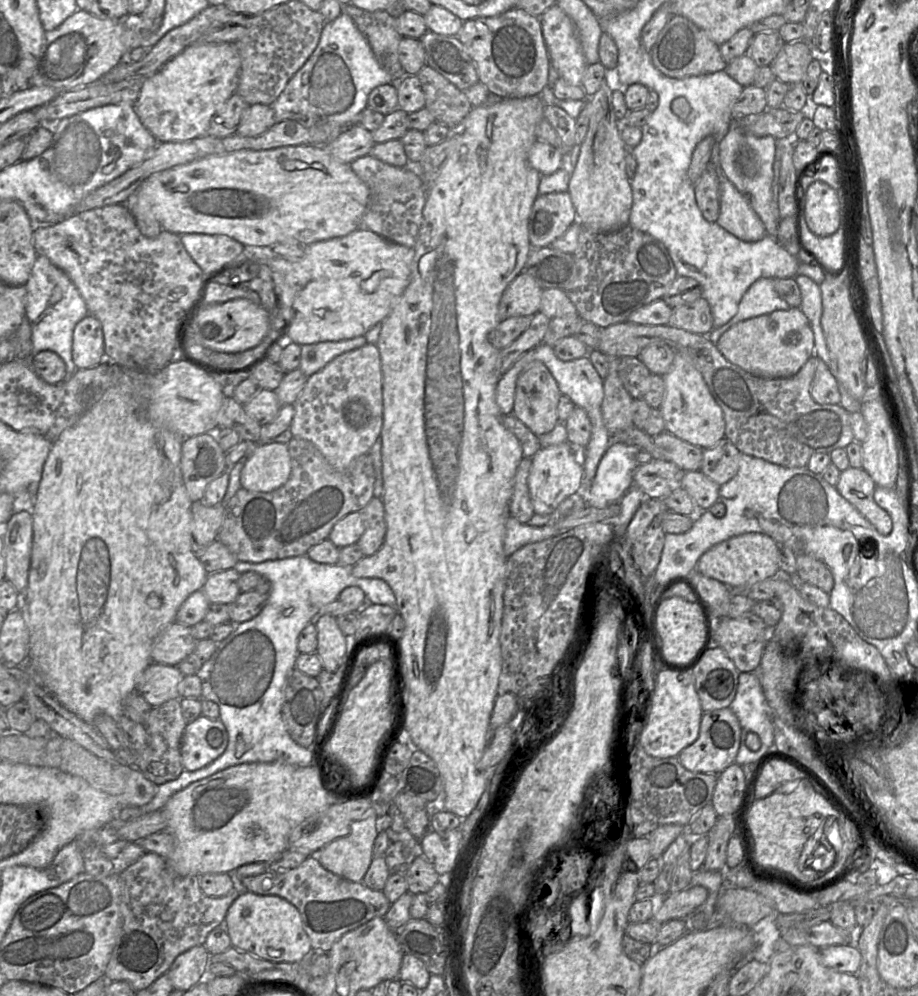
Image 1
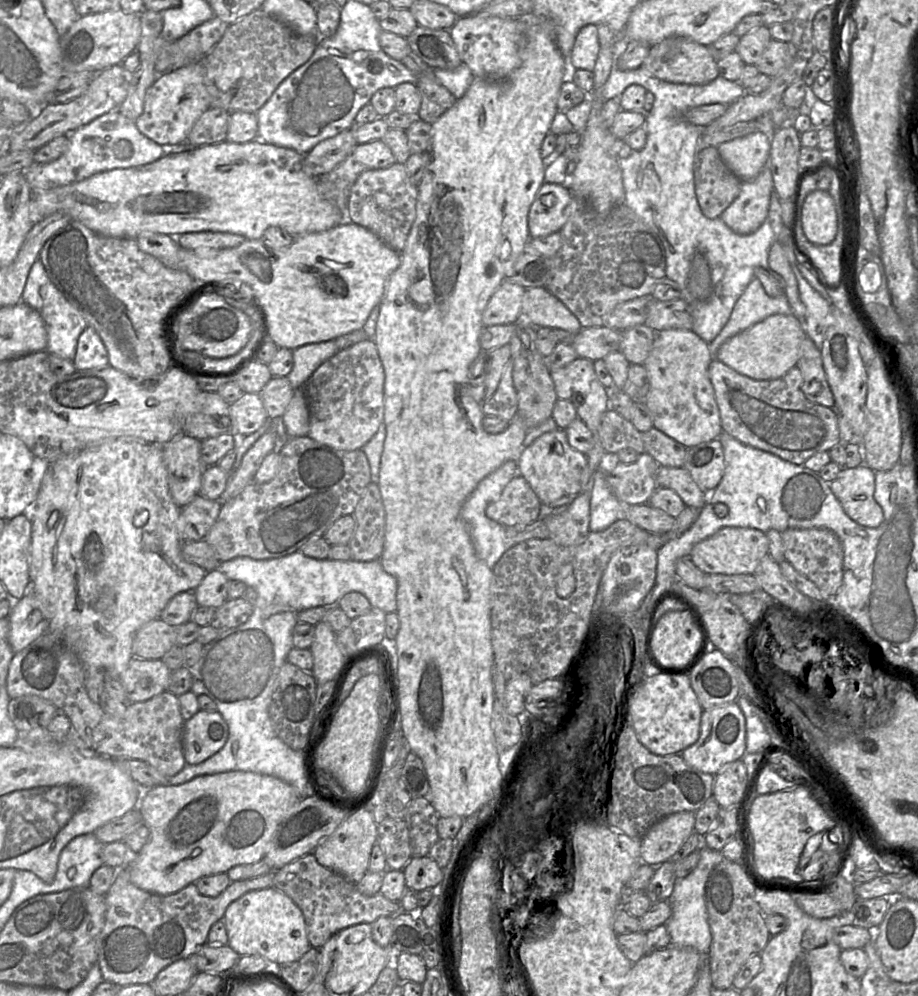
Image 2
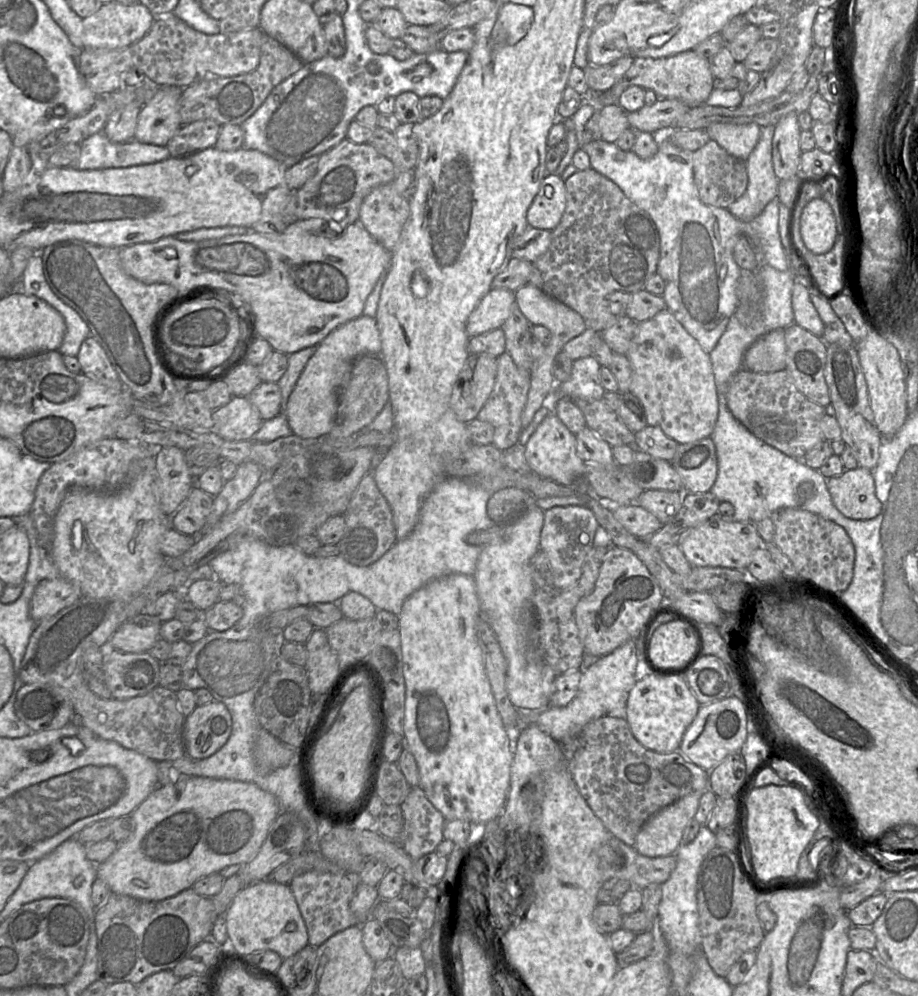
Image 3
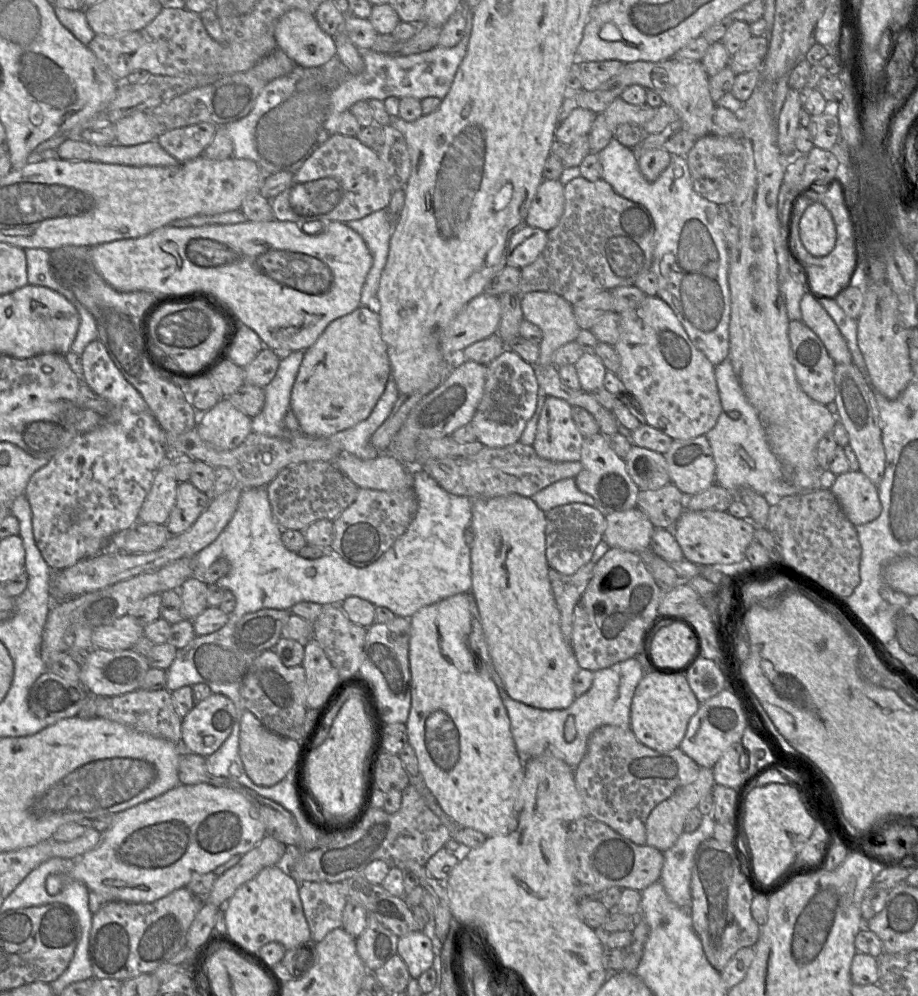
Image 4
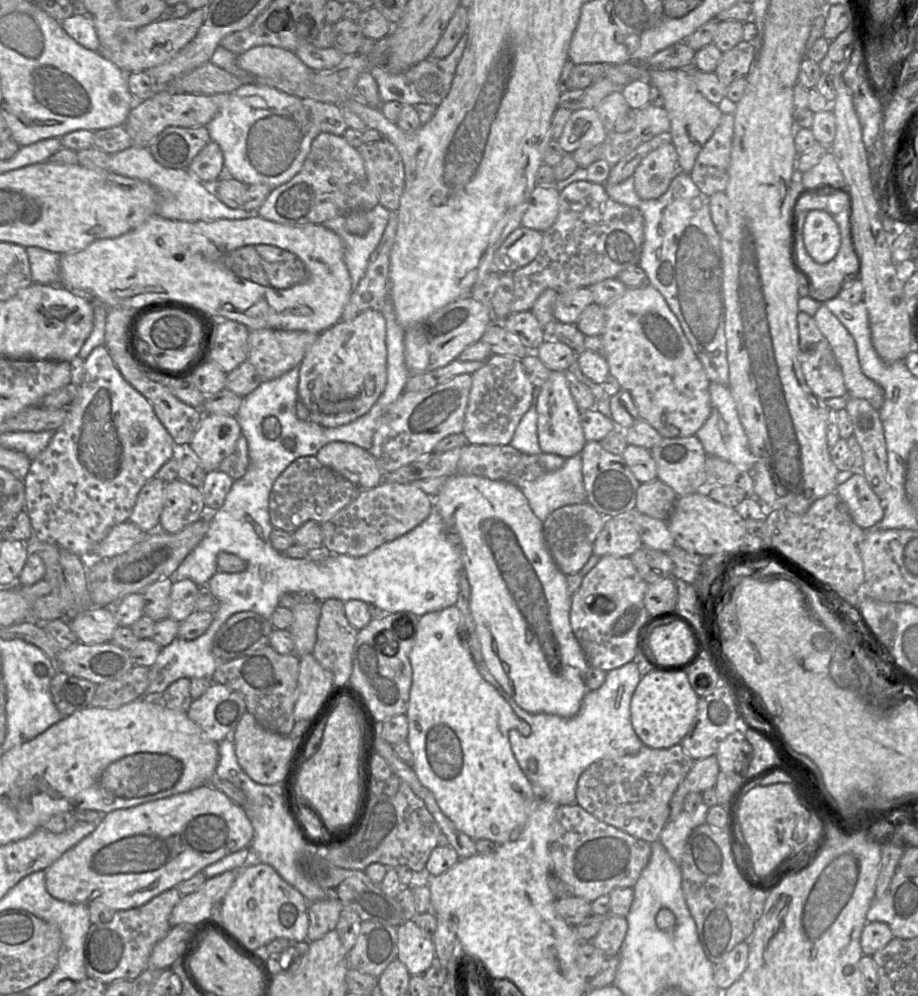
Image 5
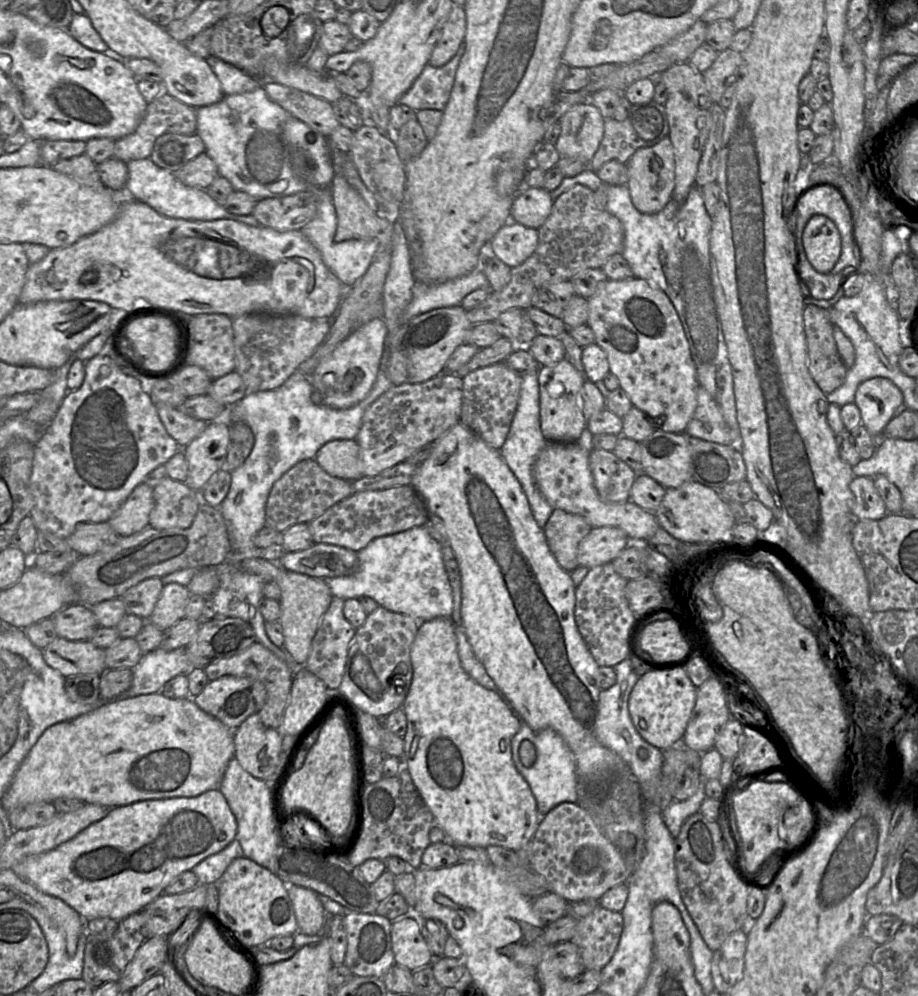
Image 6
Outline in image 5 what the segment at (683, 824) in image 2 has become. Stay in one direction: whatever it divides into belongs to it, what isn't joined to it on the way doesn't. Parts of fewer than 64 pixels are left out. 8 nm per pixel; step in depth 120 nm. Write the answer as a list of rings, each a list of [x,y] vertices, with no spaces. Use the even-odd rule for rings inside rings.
[[[715,755],[696,760],[670,800],[669,819],[676,819],[683,811],[685,797],[691,792],[703,793],[713,788],[720,772]]]

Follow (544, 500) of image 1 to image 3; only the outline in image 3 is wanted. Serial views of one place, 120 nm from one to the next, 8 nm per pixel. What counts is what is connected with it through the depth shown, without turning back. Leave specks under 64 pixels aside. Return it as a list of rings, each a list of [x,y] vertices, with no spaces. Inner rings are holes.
[[[555,413],[549,414],[525,445],[525,459],[532,472],[561,485],[571,485],[584,477],[585,462],[576,452],[576,437]]]

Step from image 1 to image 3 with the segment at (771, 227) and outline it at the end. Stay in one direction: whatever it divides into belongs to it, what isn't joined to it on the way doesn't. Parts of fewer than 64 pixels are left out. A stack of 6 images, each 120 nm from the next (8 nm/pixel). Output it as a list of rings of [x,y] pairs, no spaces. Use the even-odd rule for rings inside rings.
[[[717,122],[709,125],[706,131],[710,139],[729,154],[747,160],[760,139],[761,126],[756,123],[739,125]]]

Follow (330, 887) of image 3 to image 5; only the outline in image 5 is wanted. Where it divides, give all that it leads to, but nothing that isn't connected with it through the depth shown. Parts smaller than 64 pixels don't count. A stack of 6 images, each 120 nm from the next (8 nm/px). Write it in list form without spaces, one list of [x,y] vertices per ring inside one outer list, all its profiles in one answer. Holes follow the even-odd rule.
[[[324,899],[308,904],[309,926],[307,940],[309,942],[321,939],[329,931],[336,928],[342,905],[333,899]]]

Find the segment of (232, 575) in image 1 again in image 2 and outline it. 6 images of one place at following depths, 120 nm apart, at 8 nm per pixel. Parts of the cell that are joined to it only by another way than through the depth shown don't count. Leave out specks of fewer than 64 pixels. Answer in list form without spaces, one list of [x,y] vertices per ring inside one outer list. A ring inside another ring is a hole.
[[[218,569],[206,574],[198,587],[192,591],[199,606],[219,608],[227,600],[228,577]]]

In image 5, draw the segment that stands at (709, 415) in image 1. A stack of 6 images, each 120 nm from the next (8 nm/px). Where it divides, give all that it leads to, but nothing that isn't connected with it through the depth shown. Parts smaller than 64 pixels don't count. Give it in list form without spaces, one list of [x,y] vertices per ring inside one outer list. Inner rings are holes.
[[[646,285],[640,288],[627,288],[623,295],[606,305],[604,309],[606,321],[604,331],[601,334],[601,339],[603,340],[605,349],[605,359],[609,366],[609,374],[617,379],[621,389],[630,393],[640,419],[649,423],[663,438],[683,438],[695,435],[706,422],[711,412],[709,393],[710,380],[708,379],[700,360],[684,335],[680,322],[669,308],[662,294],[652,285]]]

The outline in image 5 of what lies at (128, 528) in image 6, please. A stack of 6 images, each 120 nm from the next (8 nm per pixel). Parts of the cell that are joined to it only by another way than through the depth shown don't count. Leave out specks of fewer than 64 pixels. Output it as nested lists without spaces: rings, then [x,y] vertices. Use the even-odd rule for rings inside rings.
[[[153,477],[142,487],[137,496],[129,521],[146,533],[159,528],[164,507],[165,485],[164,481]]]

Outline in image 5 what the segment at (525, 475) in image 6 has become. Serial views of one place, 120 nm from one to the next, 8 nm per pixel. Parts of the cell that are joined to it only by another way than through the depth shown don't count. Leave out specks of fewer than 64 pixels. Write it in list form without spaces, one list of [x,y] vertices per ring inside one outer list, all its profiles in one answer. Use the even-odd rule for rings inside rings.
[[[534,388],[532,403],[522,416],[509,445],[522,453],[533,455],[542,453],[537,434],[537,400],[540,388]],[[581,452],[567,458],[560,469],[544,473],[534,481],[524,482],[518,488],[542,523],[560,507],[586,502]]]

